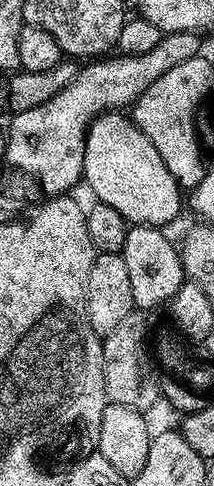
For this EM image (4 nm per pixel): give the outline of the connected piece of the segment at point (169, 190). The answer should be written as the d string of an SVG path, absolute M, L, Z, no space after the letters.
M119 111L101 113L87 129L83 177L95 192L96 202L121 211L131 225L167 227L179 213L179 184L161 163L157 147L138 129L130 116Z

